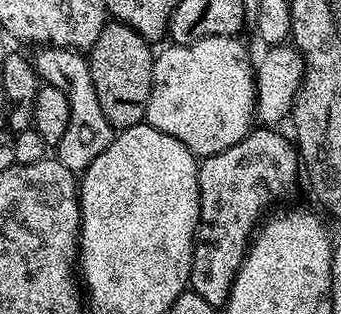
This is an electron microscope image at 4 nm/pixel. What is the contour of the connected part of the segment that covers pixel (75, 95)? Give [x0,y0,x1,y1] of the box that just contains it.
[34,47,114,173]

